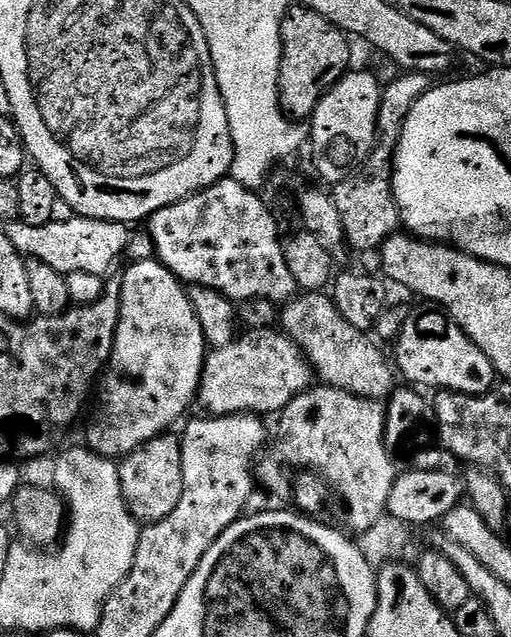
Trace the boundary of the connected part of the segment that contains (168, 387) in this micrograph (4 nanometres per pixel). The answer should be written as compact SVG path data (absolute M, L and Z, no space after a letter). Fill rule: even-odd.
M149 256L127 267L119 281L119 324L113 341L113 352L103 374L105 391L101 394L101 411L94 416L87 439L89 449L114 460L120 460L161 434L172 431L173 425L186 417L184 414L188 412L189 405L195 402L201 389L201 373L205 368L207 353L204 330L189 299L188 289L156 257Z

